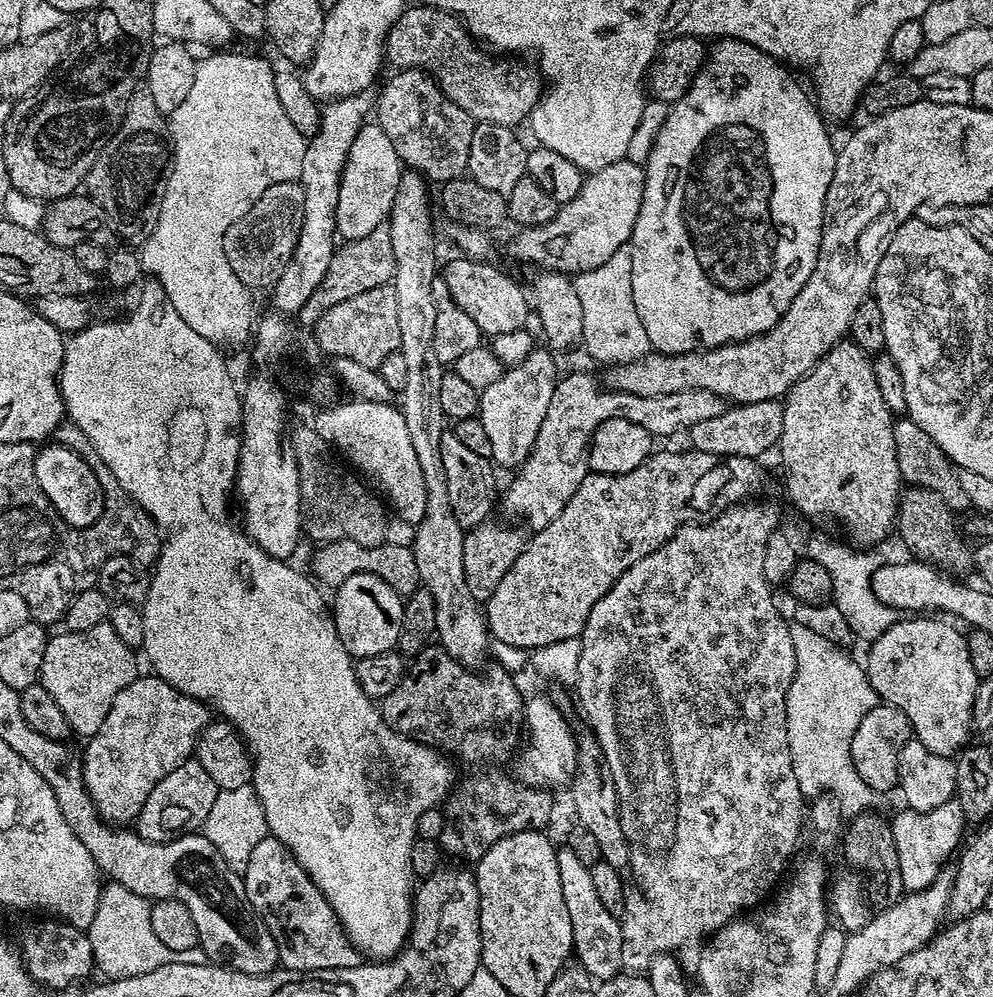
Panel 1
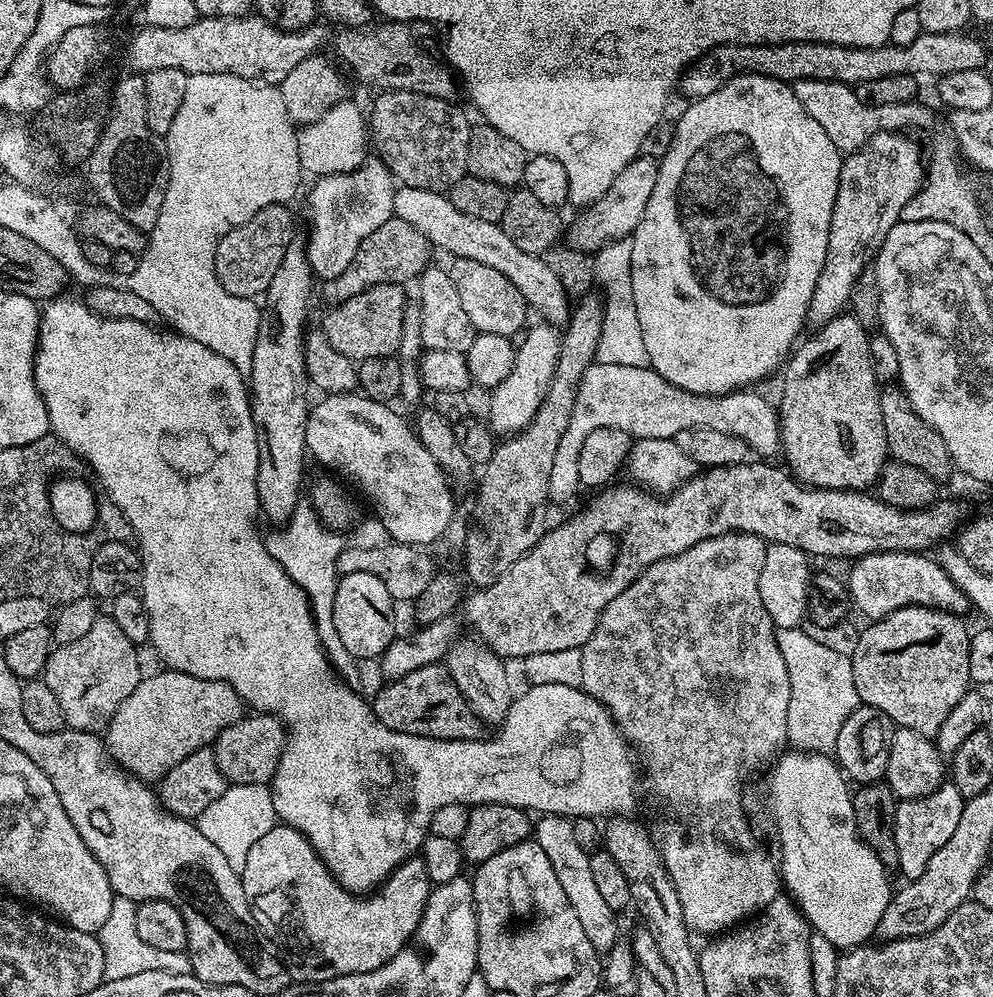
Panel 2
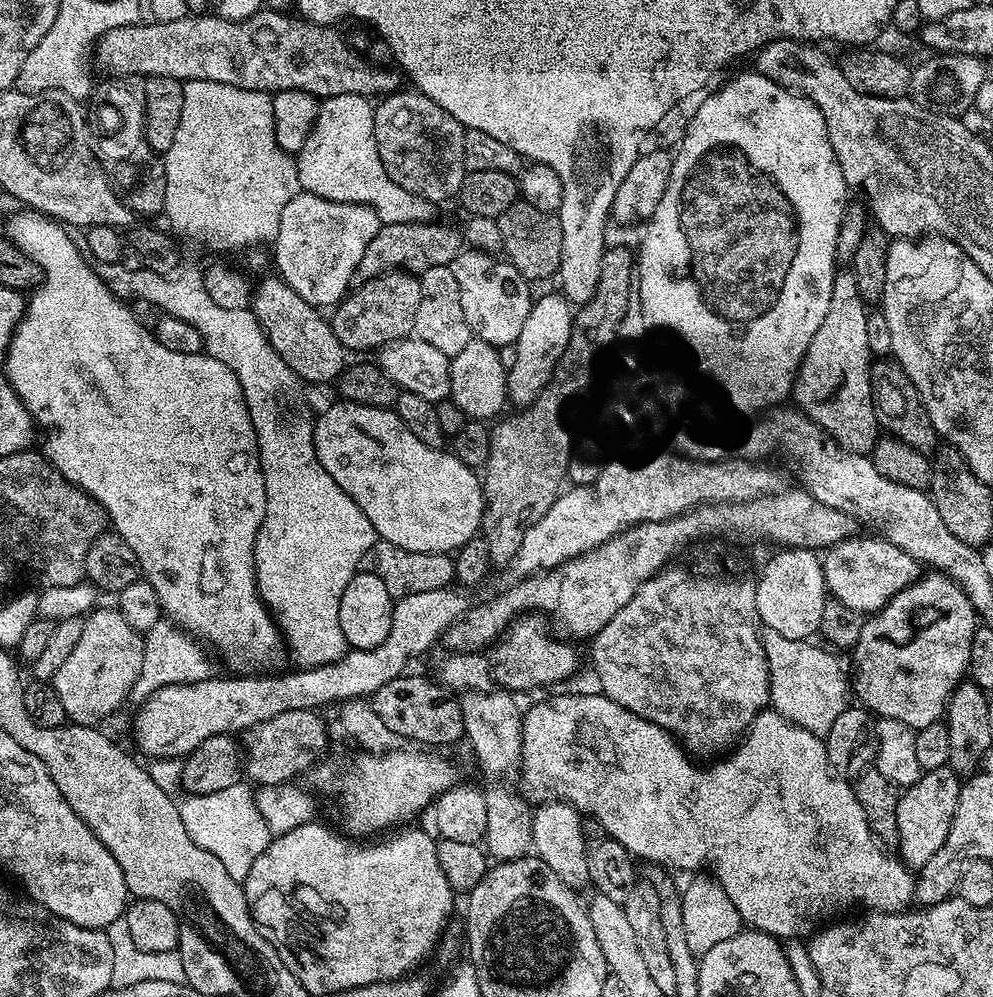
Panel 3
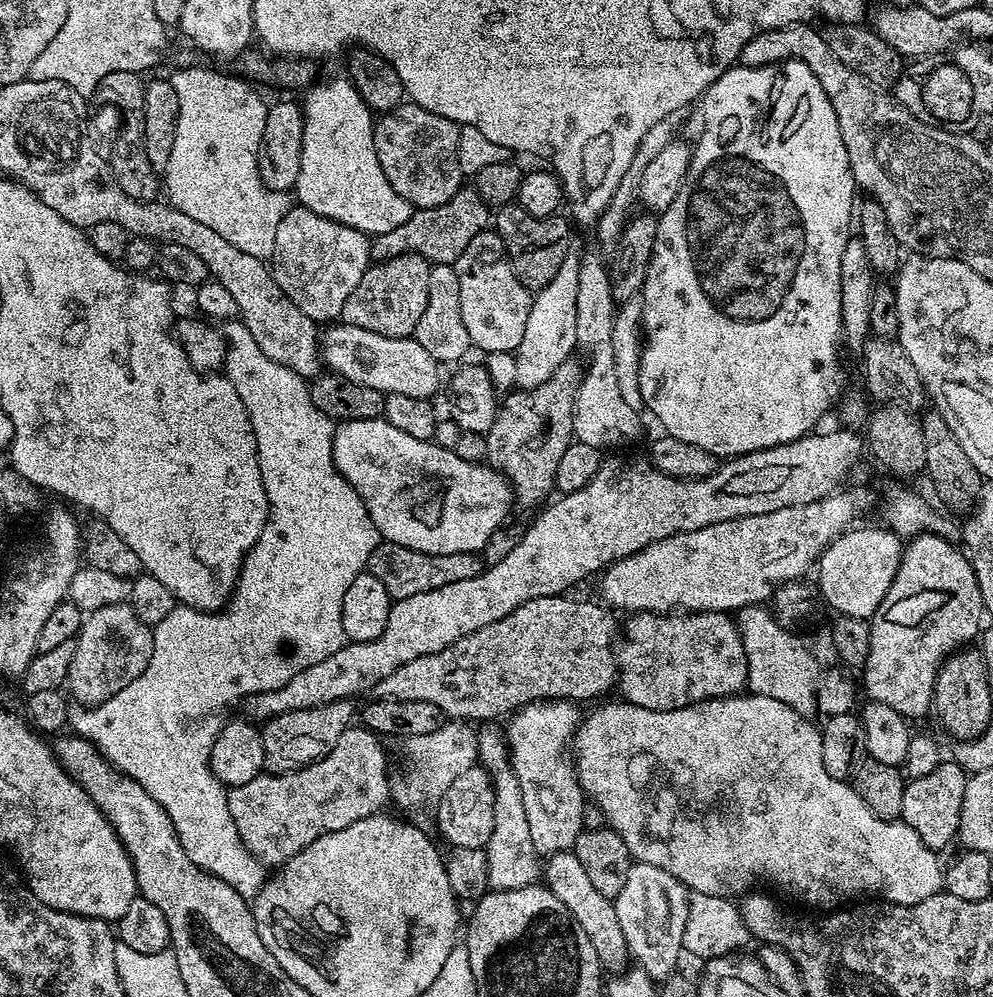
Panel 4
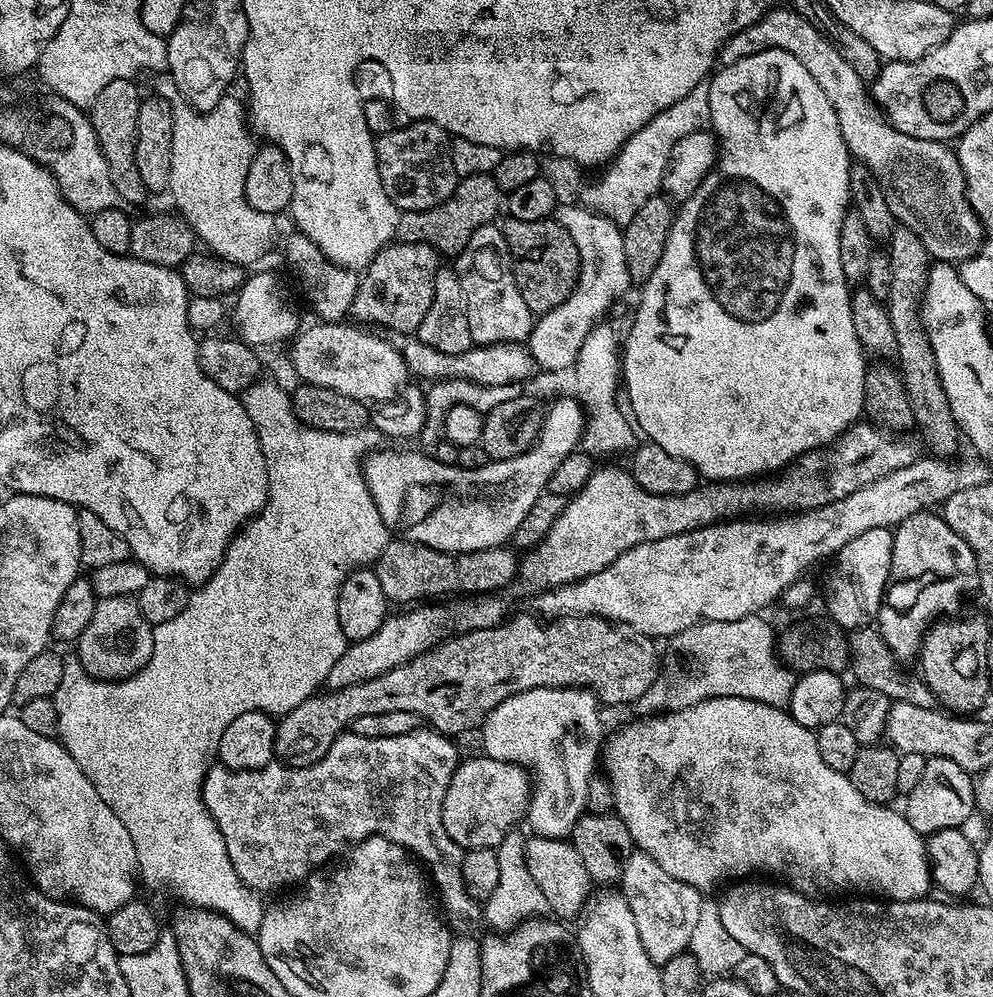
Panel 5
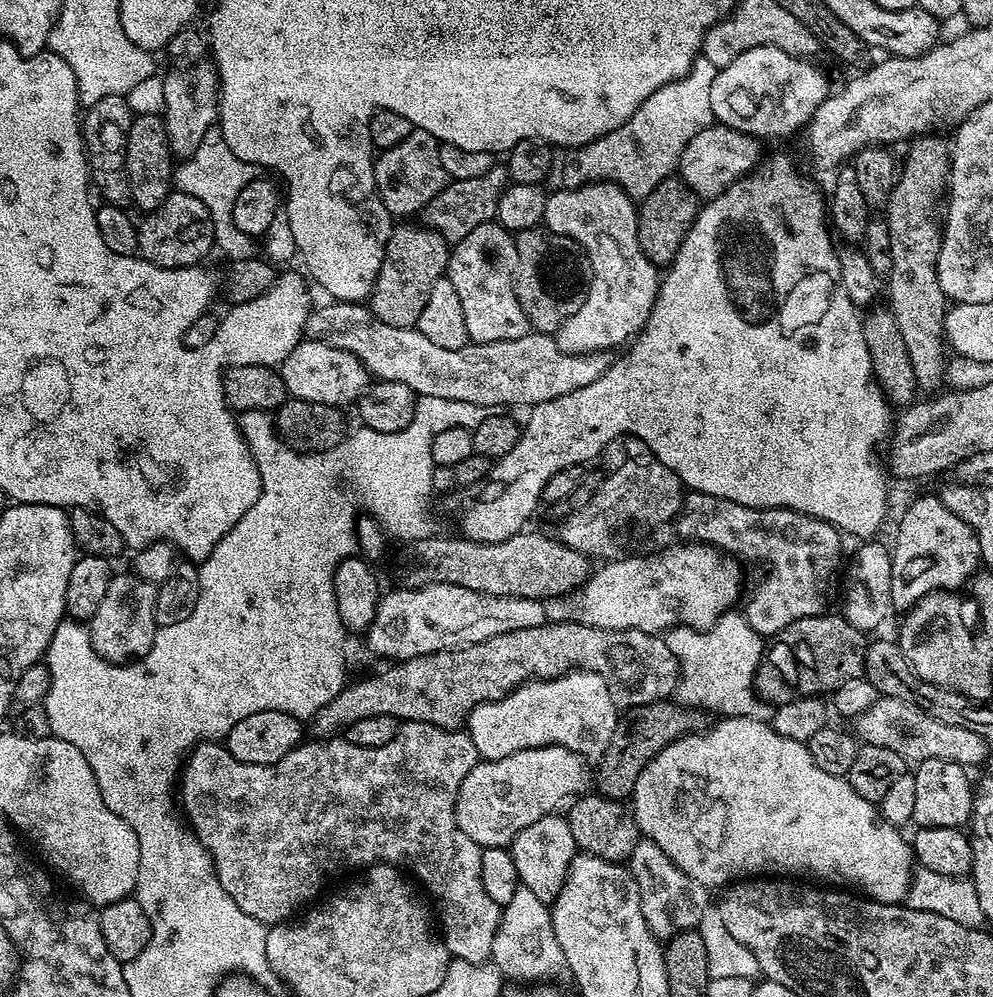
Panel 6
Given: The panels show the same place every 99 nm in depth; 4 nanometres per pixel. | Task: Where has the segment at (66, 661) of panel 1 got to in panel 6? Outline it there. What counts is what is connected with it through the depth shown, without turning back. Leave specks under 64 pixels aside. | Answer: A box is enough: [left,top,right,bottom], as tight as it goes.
[87,574,157,664]

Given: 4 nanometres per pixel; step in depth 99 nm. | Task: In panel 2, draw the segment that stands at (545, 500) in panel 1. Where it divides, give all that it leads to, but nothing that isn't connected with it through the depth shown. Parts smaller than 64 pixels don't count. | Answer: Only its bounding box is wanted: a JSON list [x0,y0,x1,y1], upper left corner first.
[548,362,781,504]

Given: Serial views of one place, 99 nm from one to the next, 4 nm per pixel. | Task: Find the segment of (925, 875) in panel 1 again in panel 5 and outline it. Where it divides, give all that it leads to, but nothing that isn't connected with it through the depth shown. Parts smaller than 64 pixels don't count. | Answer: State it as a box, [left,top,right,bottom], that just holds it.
[902,757,976,838]

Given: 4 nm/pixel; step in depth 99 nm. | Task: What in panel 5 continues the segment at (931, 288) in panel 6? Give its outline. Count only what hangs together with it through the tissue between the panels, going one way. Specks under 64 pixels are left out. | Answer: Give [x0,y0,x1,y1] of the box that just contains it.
[886,227,962,458]

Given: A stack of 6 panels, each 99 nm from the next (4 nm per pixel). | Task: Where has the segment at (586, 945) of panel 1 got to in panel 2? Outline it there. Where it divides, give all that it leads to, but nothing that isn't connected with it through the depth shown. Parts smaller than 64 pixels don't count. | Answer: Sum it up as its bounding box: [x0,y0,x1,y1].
[534,815,618,954]

